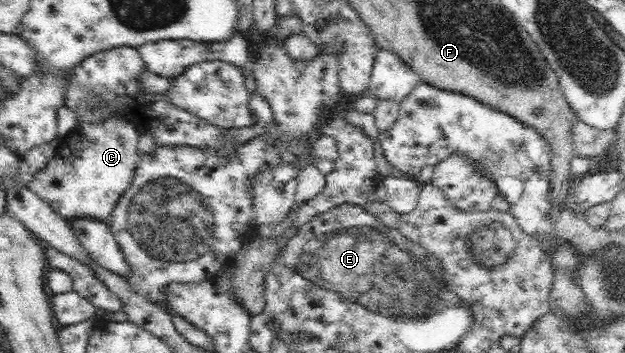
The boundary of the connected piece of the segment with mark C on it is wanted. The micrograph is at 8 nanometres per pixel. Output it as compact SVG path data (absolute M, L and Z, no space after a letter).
M110 117L105 125L91 125L80 131L82 150L73 152L68 159L57 156L48 160L46 167L33 176L27 184L28 189L38 195L56 214L66 220L90 218L105 221L116 209L120 198L130 189L137 163L139 162L139 132L136 124L131 124L122 117Z

